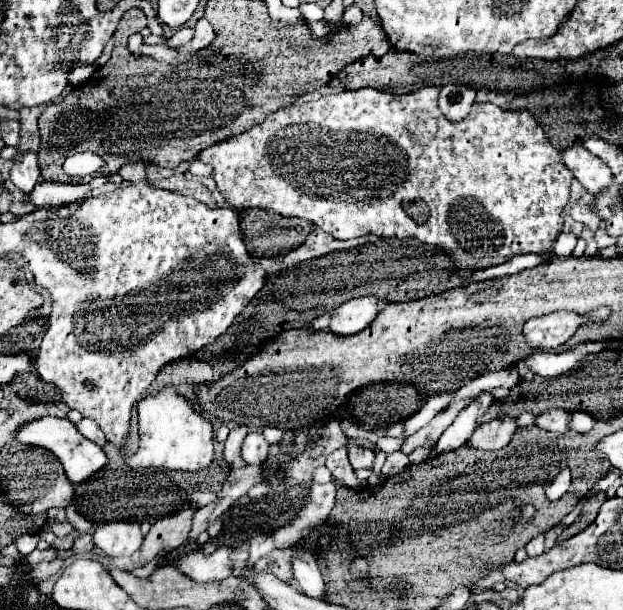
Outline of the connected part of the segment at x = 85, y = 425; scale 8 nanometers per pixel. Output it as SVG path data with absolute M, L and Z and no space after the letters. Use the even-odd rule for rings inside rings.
M84 418L84 420L80 420L78 422L78 430L88 438L88 440L92 440L92 442L96 442L98 446L104 446L106 444L106 438L104 438L104 432L98 428L98 424L94 422L94 420L88 420L88 418Z

